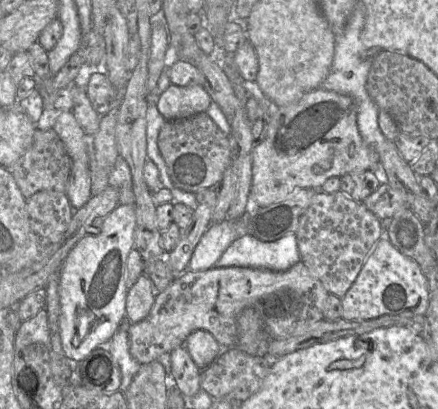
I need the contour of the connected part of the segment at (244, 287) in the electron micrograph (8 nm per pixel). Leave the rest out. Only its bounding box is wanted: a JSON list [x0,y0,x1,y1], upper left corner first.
[129,261,329,365]

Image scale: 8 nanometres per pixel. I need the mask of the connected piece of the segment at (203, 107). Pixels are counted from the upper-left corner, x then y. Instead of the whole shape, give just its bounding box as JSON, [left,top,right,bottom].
[156,84,211,121]

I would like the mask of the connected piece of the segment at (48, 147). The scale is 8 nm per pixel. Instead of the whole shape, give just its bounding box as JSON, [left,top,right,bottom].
[8,129,72,199]

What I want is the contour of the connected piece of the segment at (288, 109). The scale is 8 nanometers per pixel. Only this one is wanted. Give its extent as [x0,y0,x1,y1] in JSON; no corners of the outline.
[250,88,380,208]

